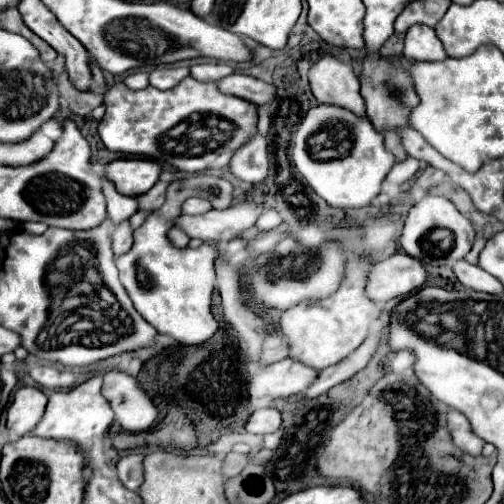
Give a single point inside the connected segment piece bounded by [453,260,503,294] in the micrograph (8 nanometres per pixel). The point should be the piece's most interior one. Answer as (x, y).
(470, 275)

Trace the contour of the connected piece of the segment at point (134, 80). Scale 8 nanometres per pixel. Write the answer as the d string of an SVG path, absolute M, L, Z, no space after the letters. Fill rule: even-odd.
M131 72L123 82L131 88L131 90L141 90L141 88L147 88L149 86L149 80L147 80L147 72Z

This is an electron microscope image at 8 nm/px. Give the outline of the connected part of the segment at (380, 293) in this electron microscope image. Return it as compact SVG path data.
M395 254L371 268L367 294L373 302L387 302L421 290L425 282L427 270L419 260L407 254Z

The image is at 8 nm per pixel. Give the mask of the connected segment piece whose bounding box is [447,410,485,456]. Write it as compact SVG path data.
M451 410L447 414L447 424L449 424L449 430L453 434L453 442L457 448L461 448L463 452L467 452L471 456L481 454L485 440L481 440L481 446L479 446L479 436L475 436L475 432L471 432L471 424L461 412Z

